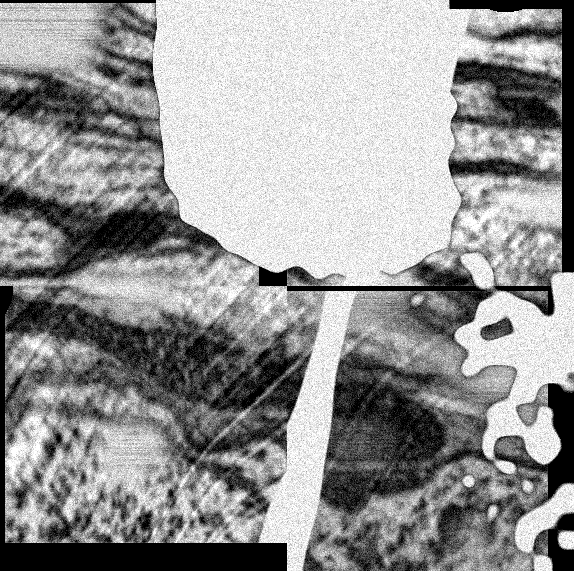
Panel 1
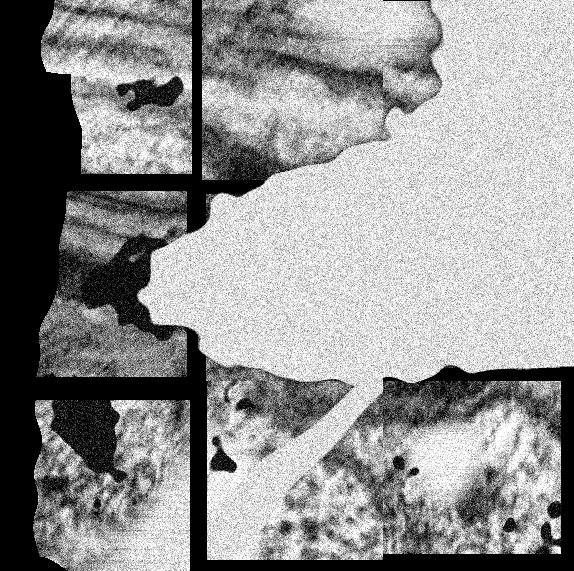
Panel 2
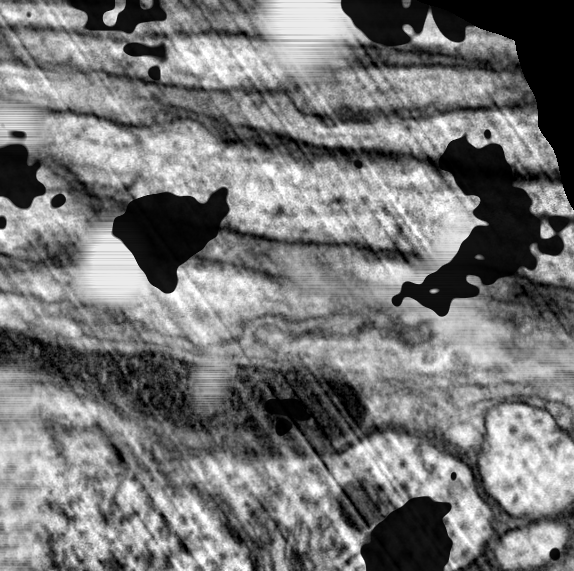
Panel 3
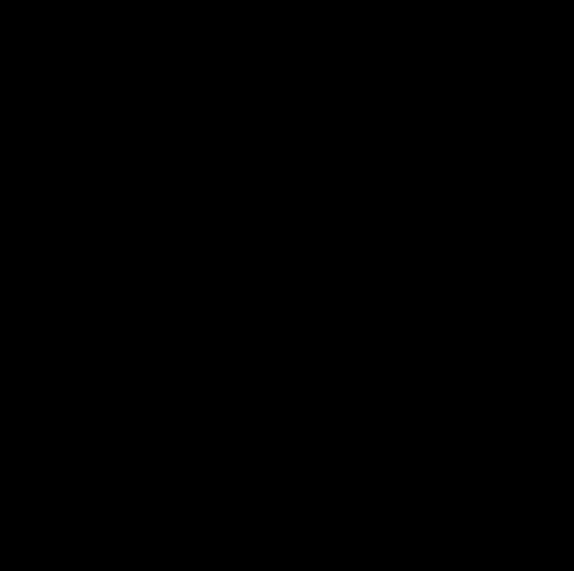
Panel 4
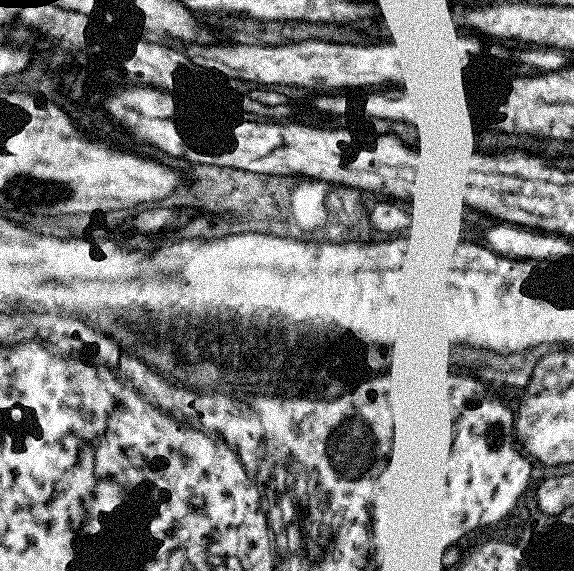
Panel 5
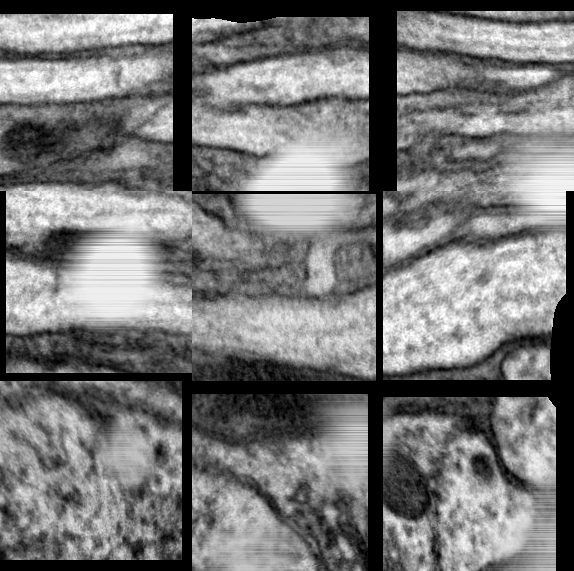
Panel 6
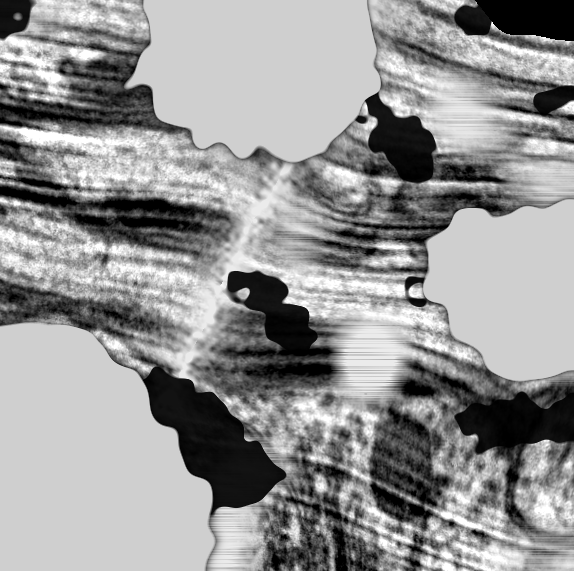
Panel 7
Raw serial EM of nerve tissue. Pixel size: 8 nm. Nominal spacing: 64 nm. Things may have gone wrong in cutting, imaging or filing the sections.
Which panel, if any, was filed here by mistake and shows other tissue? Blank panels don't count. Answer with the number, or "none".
none

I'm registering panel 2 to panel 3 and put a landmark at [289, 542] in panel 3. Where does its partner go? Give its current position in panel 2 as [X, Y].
[410, 520]

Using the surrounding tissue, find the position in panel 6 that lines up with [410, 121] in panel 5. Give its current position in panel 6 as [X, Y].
[454, 132]

